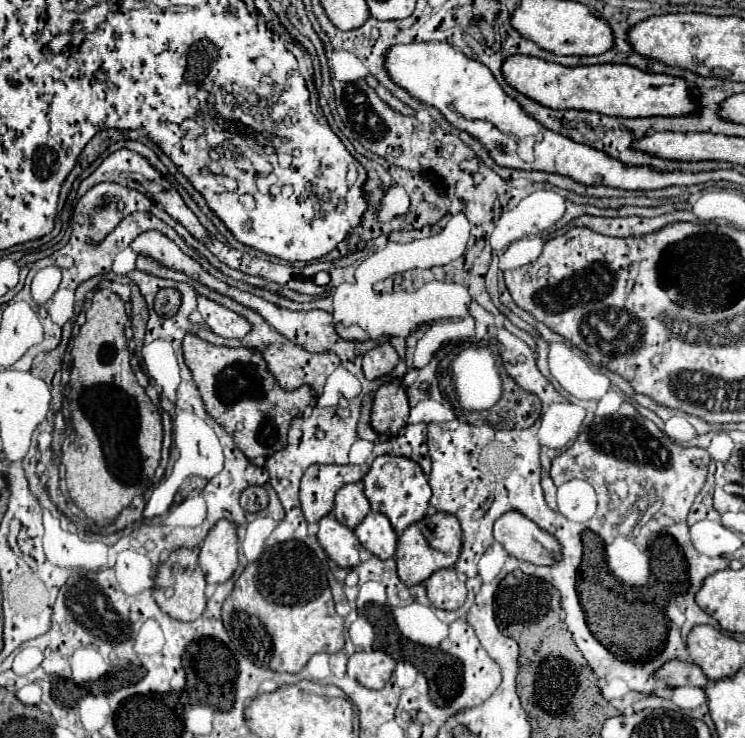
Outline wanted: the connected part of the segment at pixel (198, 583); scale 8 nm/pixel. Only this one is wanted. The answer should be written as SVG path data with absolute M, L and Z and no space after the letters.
M177 549L169 555L167 561L161 563L153 587L153 597L163 613L171 615L179 621L195 621L205 611L205 575L197 565L197 551L193 549Z

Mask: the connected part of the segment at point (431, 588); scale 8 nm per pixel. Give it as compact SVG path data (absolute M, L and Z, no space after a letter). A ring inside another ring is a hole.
M453 567L435 571L427 581L427 597L437 609L459 609L465 603L467 589L465 581Z

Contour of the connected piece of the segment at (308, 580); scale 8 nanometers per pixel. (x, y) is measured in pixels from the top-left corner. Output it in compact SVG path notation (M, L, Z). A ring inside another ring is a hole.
M285 541L269 547L255 563L249 563L235 581L231 597L223 603L223 625L239 649L251 663L285 673L299 673L315 653L337 653L343 649L343 617L335 613L335 603L327 583L327 571L305 543Z

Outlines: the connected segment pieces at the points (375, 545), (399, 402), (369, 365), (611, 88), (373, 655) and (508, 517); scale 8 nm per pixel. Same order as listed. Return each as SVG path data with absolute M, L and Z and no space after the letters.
M369 513L357 527L355 535L361 545L379 559L391 559L397 547L397 533L383 513Z
M387 383L375 393L375 403L371 409L371 425L379 435L391 437L407 425L409 401L401 383Z
M381 343L363 357L363 373L367 379L379 379L383 375L389 375L395 365L399 363L399 355L391 347L391 343Z
M511 55L503 61L503 77L513 89L551 109L597 111L611 117L673 117L697 109L697 101L681 77L645 73L631 65L563 67L539 57Z
M383 651L353 653L347 663L347 673L357 683L369 689L381 689L393 675L395 659Z
M507 511L495 521L495 541L501 543L509 555L533 565L555 565L559 557L563 557L559 541L551 533L539 529L537 523L533 523L519 511Z

